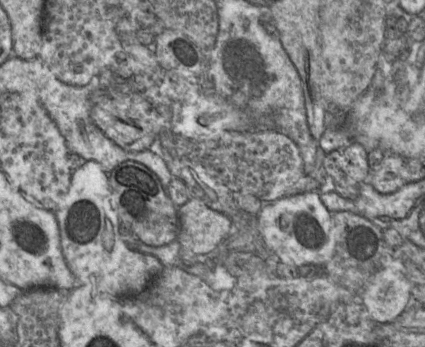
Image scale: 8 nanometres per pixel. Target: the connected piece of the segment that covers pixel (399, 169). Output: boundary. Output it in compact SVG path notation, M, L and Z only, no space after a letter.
M387 153L380 167L370 172L368 182L380 193L389 194L399 190L405 180L405 159Z

